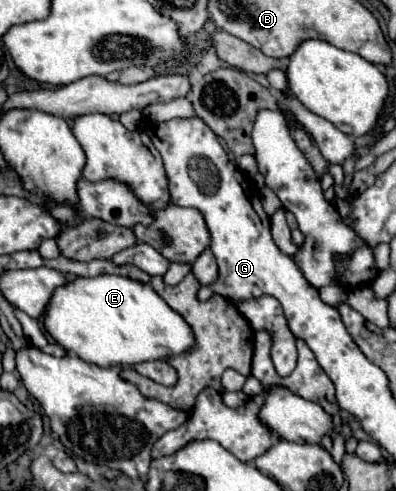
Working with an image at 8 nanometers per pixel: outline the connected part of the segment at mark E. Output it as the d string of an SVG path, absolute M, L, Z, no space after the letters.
M112 274L94 278L74 276L66 280L66 284L54 288L42 314L42 324L66 352L98 366L164 360L186 352L194 344L190 326L150 288L150 284Z

